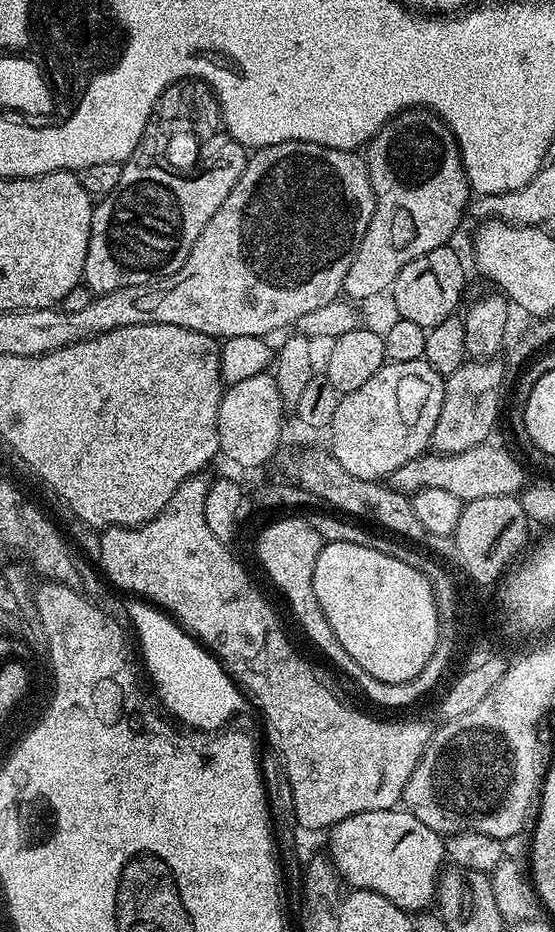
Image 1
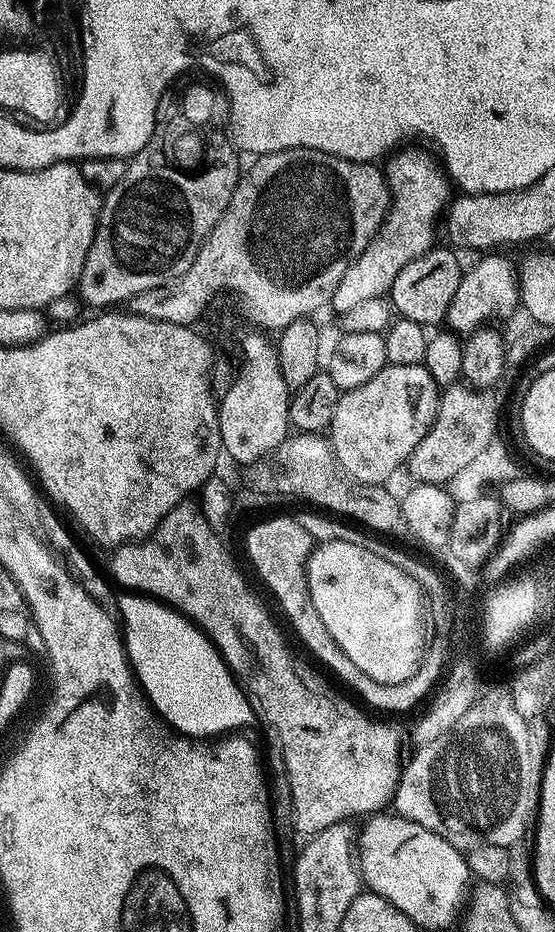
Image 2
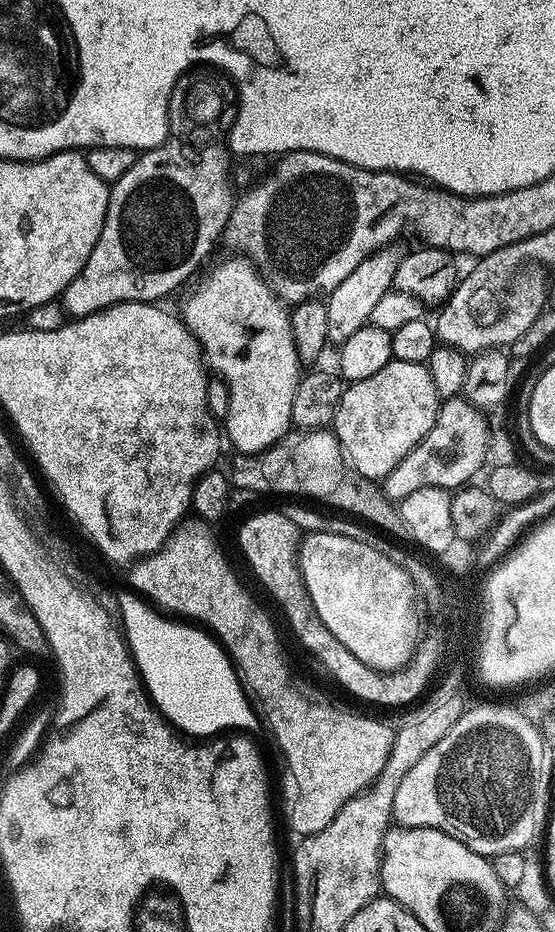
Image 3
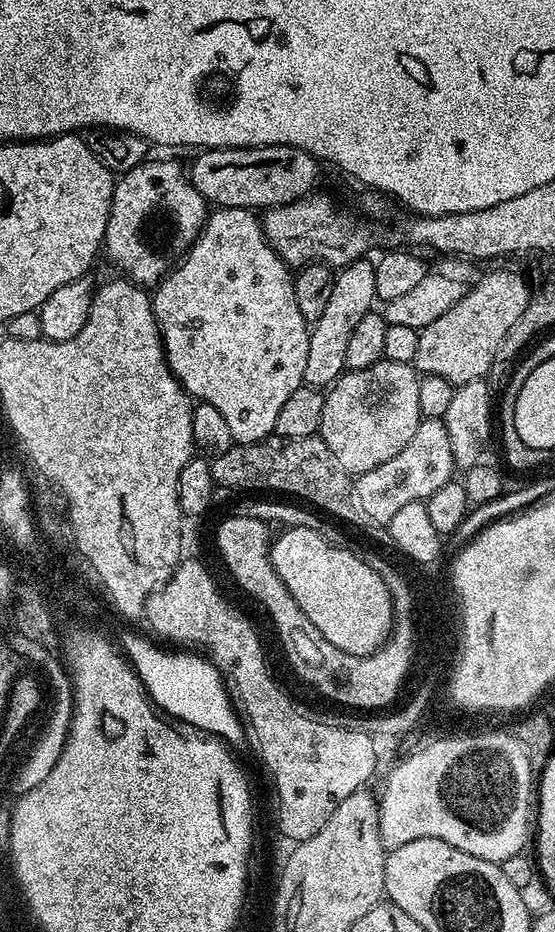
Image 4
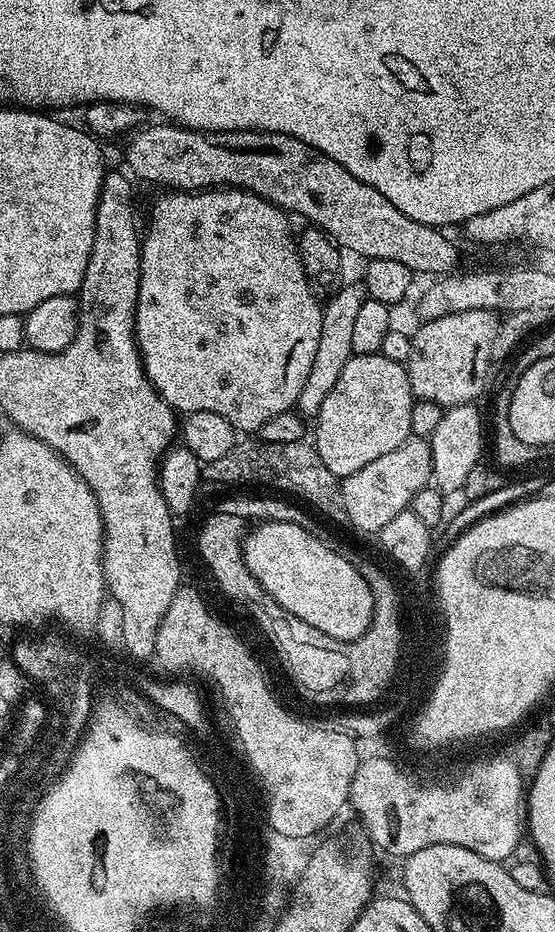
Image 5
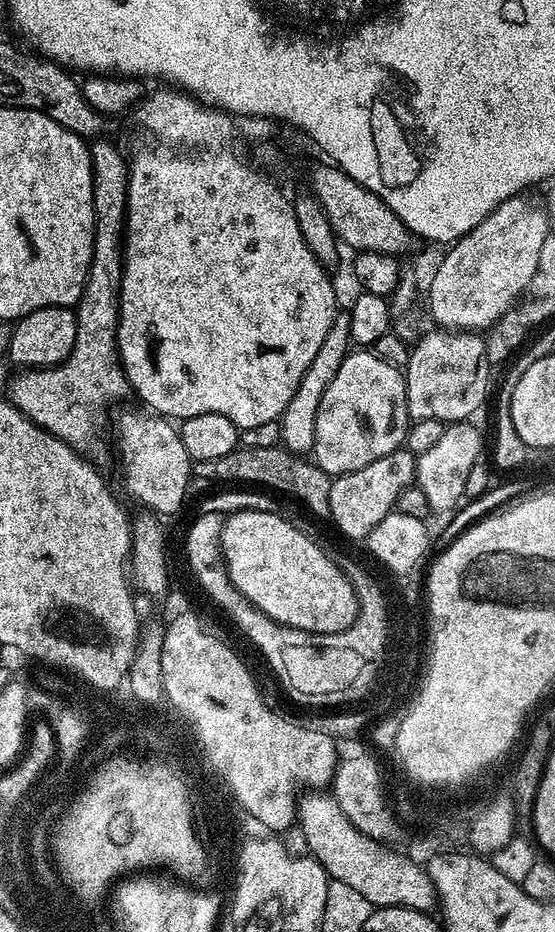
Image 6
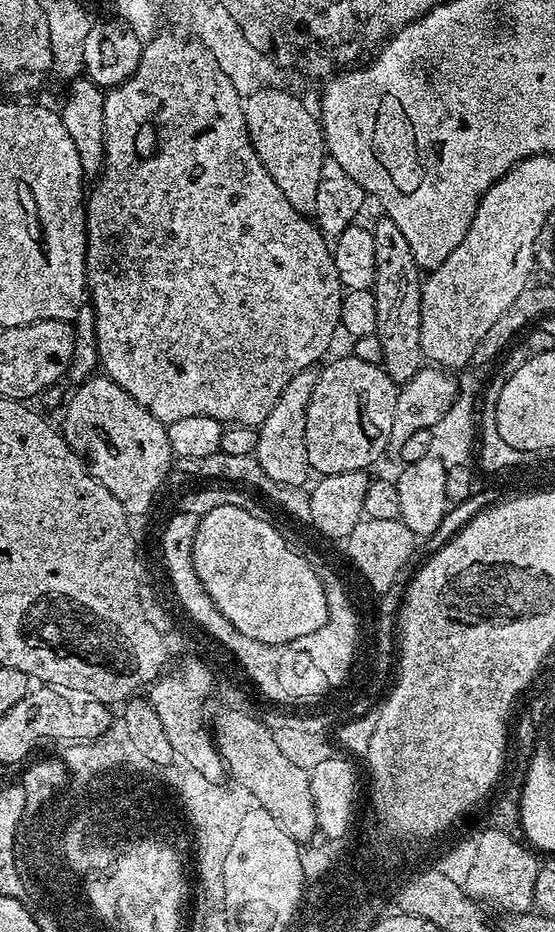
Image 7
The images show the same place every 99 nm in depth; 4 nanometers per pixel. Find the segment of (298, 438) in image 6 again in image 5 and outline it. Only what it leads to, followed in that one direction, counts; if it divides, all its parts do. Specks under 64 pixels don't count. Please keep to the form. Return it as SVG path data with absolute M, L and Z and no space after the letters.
M345 283L332 296L327 297L323 305L322 338L318 338L318 350L314 350L314 366L310 366L310 374L306 374L306 386L302 386L302 394L297 398L295 407L305 417L315 418L320 412L322 402L326 402L326 394L334 390L338 383L338 374L342 374L342 366L354 354L350 342L352 340L355 321L362 302L366 299L363 283Z

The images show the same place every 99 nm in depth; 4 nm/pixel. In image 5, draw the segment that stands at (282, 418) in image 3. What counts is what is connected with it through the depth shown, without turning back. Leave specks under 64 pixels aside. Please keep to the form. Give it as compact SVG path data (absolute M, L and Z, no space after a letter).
M214 188L214 189L211 189L211 190L205 190L205 191L202 191L202 192L194 192L194 193L191 193L191 194L189 194L189 193L186 193L186 192L182 192L182 191L179 191L179 190L168 190L168 191L165 191L165 192L164 192L164 193L163 193L163 194L164 194L164 195L165 195L165 196L160 196L160 197L158 197L158 198L157 198L157 200L156 200L156 201L154 201L154 202L153 202L153 204L152 204L152 213L150 213L150 214L149 214L149 216L148 216L148 220L149 220L149 224L148 224L148 233L147 233L147 232L146 232L146 231L145 231L145 232L144 232L144 233L143 233L143 236L142 236L142 239L141 239L141 241L140 241L140 285L139 285L139 286L138 286L138 302L137 302L137 303L136 303L136 345L137 345L137 346L139 346L139 348L140 348L140 357L141 357L141 358L142 358L142 362L143 362L143 363L144 363L144 373L146 373L146 375L147 375L147 376L148 376L148 377L149 377L149 378L150 378L150 382L151 382L151 383L152 383L152 385L154 385L154 387L156 387L156 393L157 393L157 394L158 394L158 395L160 395L160 396L161 396L161 398L163 398L163 399L164 399L164 400L165 400L165 401L166 401L166 402L167 402L167 403L168 403L168 405L170 405L170 407L171 407L171 408L174 408L174 409L176 409L176 411L177 411L177 413L180 413L180 414L187 414L187 413L189 413L189 412L209 412L209 413L210 413L210 414L222 414L222 418L226 418L226 422L230 422L230 423L231 423L231 424L232 424L232 425L234 425L234 427L235 427L235 428L236 428L236 431L237 431L237 433L240 433L240 434L244 434L244 432L252 432L252 433L248 433L248 434L256 434L256 433L259 433L259 430L260 430L260 428L261 428L261 427L262 427L262 426L266 426L266 422L270 422L270 418L274 418L274 414L282 414L282 413L283 413L283 412L286 412L286 411L289 411L289 409L291 409L291 408L292 408L292 407L293 407L293 405L295 405L295 402L296 402L296 400L297 400L297 398L298 398L298 397L299 397L299 396L300 396L300 395L301 395L301 394L302 394L302 386L306 386L306 374L310 374L310 366L314 366L314 350L318 350L318 338L322 338L322 314L323 314L323 313L324 313L324 309L323 309L323 307L322 307L322 304L321 304L321 301L320 301L320 300L319 300L319 299L318 299L318 297L317 297L317 296L315 296L315 294L313 294L313 292L312 292L312 287L311 287L311 286L310 286L310 282L306 282L306 274L305 274L305 273L304 273L304 271L303 271L303 270L302 270L302 262L301 262L301 261L300 261L300 250L299 250L299 247L298 247L298 240L297 240L297 237L296 237L296 236L295 236L295 235L294 235L294 232L293 232L293 236L292 236L292 232L291 232L291 230L290 230L290 229L288 229L288 220L289 220L289 217L288 217L288 216L287 216L287 215L285 215L285 213L284 213L284 212L283 212L283 211L281 211L281 209L278 209L278 208L275 208L275 207L274 207L274 205L272 205L272 203L270 203L270 201L269 201L269 200L263 200L263 198L261 198L261 197L260 197L260 196L256 196L256 195L255 195L255 194L253 194L253 193L252 193L252 192L243 192L243 190L242 190L242 189L240 189L240 188Z

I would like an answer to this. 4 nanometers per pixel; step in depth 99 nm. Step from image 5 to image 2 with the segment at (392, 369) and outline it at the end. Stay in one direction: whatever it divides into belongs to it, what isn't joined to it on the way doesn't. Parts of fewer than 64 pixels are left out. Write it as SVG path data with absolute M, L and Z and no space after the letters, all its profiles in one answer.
M389 364L370 382L358 386L349 392L341 392L338 406L334 406L334 418L330 429L330 447L336 453L338 462L358 482L363 484L384 484L396 471L405 467L410 453L422 442L436 417L438 403L438 385L425 370L423 364L398 366Z

